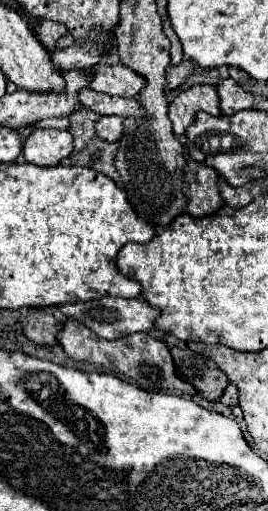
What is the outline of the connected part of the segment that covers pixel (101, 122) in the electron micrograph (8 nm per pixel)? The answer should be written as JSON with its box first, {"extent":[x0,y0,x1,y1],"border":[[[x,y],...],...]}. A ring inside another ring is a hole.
{"extent":[96,115,124,141],"border":[[[106,115],[106,117],[100,117],[96,121],[96,135],[102,137],[104,141],[118,141],[120,135],[122,135],[122,123],[124,119],[122,117],[114,117],[114,115]]]}

